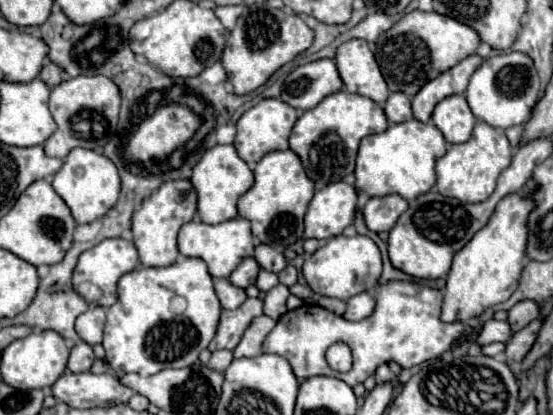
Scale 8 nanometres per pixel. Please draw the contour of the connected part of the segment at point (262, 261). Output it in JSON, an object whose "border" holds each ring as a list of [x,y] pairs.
{"border":[[[259,244],[255,248],[255,256],[257,264],[263,268],[263,270],[269,270],[269,272],[281,272],[285,266],[287,266],[287,258],[277,252],[275,248],[267,246],[267,244]]]}

